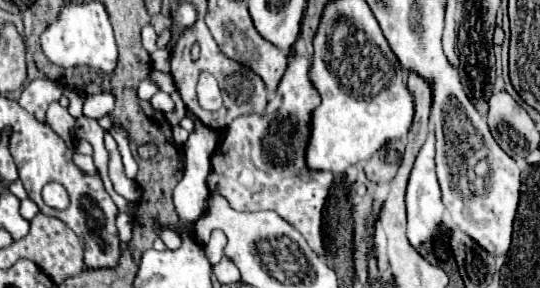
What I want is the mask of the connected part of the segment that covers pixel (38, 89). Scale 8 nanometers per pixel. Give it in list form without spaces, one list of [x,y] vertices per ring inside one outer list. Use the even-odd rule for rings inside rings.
[[[41,78],[41,80],[33,80],[21,94],[19,98],[19,104],[31,112],[35,118],[43,120],[45,122],[45,110],[51,102],[59,100],[61,98],[61,90],[63,86],[61,84],[55,84],[53,80],[47,80],[47,78]]]

